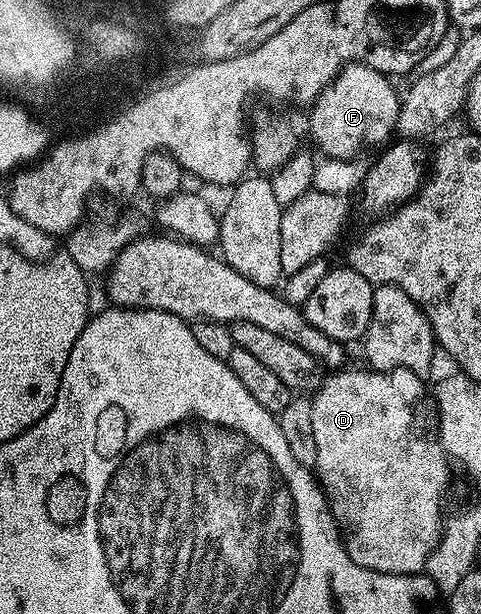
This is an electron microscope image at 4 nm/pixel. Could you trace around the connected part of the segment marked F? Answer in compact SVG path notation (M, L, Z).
M352 63L344 65L343 70L325 86L322 95L310 106L307 119L311 128L310 140L315 140L324 158L349 161L374 145L383 147L392 140L399 123L401 93L391 86L391 81L386 73L362 63Z

